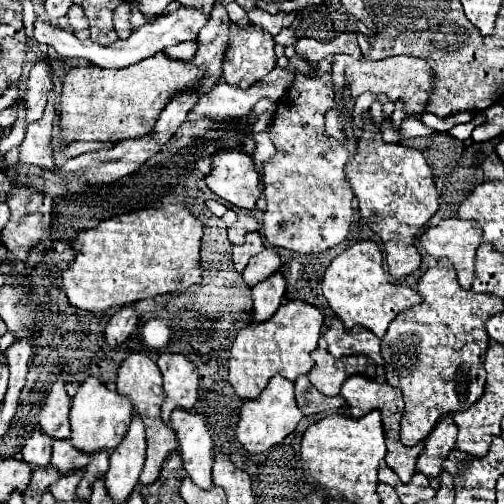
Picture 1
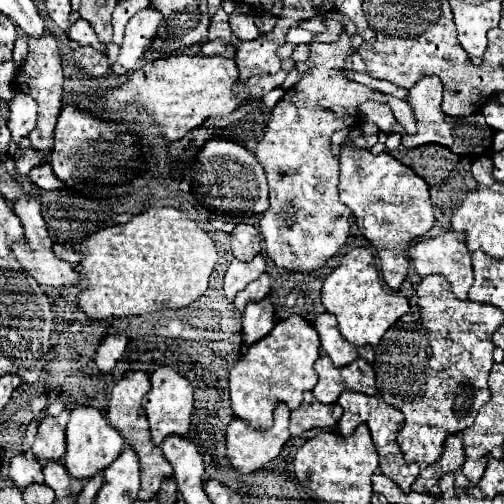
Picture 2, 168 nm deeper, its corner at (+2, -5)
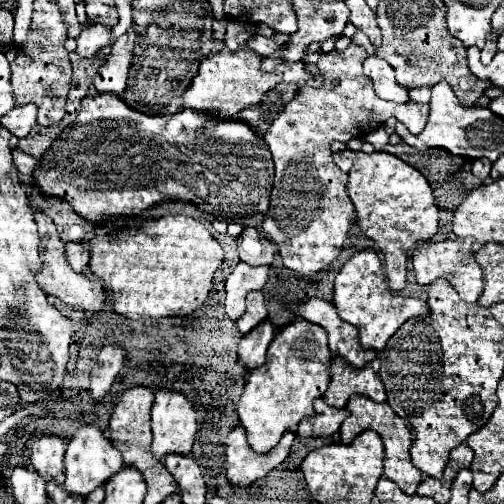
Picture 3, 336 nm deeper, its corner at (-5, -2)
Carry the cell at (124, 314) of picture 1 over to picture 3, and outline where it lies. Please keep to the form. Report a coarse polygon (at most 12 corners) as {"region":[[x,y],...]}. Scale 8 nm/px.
{"region":[[120,345],[102,347],[90,377],[90,393],[100,401],[124,365]]}

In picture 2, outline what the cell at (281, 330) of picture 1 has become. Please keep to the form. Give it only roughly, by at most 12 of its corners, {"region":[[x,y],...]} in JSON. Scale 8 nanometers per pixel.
{"region":[[277,322],[231,370],[233,414],[265,432],[317,384],[319,334]]}

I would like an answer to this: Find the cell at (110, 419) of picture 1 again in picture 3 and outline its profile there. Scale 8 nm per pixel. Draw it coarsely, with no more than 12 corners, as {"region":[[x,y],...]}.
{"region":[[94,423],[70,439],[64,489],[86,497],[124,465]]}

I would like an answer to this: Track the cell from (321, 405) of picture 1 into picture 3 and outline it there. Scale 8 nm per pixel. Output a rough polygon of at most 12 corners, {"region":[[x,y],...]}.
{"region":[[314,401],[314,415],[298,423],[300,437],[334,435],[348,409]]}

